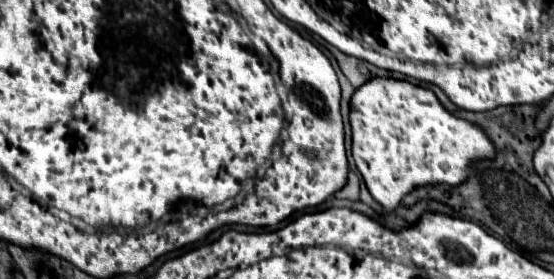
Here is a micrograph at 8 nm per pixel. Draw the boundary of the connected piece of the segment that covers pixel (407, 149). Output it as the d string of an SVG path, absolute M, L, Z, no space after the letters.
M373 77L361 85L351 97L351 129L353 129L353 159L359 173L365 179L365 185L373 199L385 209L385 213L395 213L403 203L403 197L425 185L447 185L457 187L467 181L467 169L471 163L495 159L497 147L483 133L477 123L459 119L449 113L431 89L413 85L403 79L393 77Z

